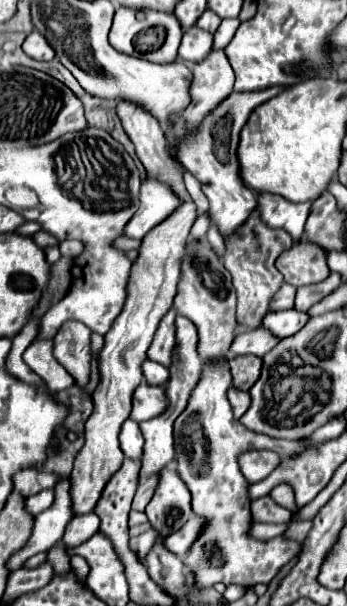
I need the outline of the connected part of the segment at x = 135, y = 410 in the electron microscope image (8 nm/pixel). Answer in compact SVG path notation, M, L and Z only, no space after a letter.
M142 382L136 392L134 392L134 402L132 402L132 414L130 418L134 422L144 422L152 420L160 414L164 414L168 408L168 396L162 386L150 386Z

